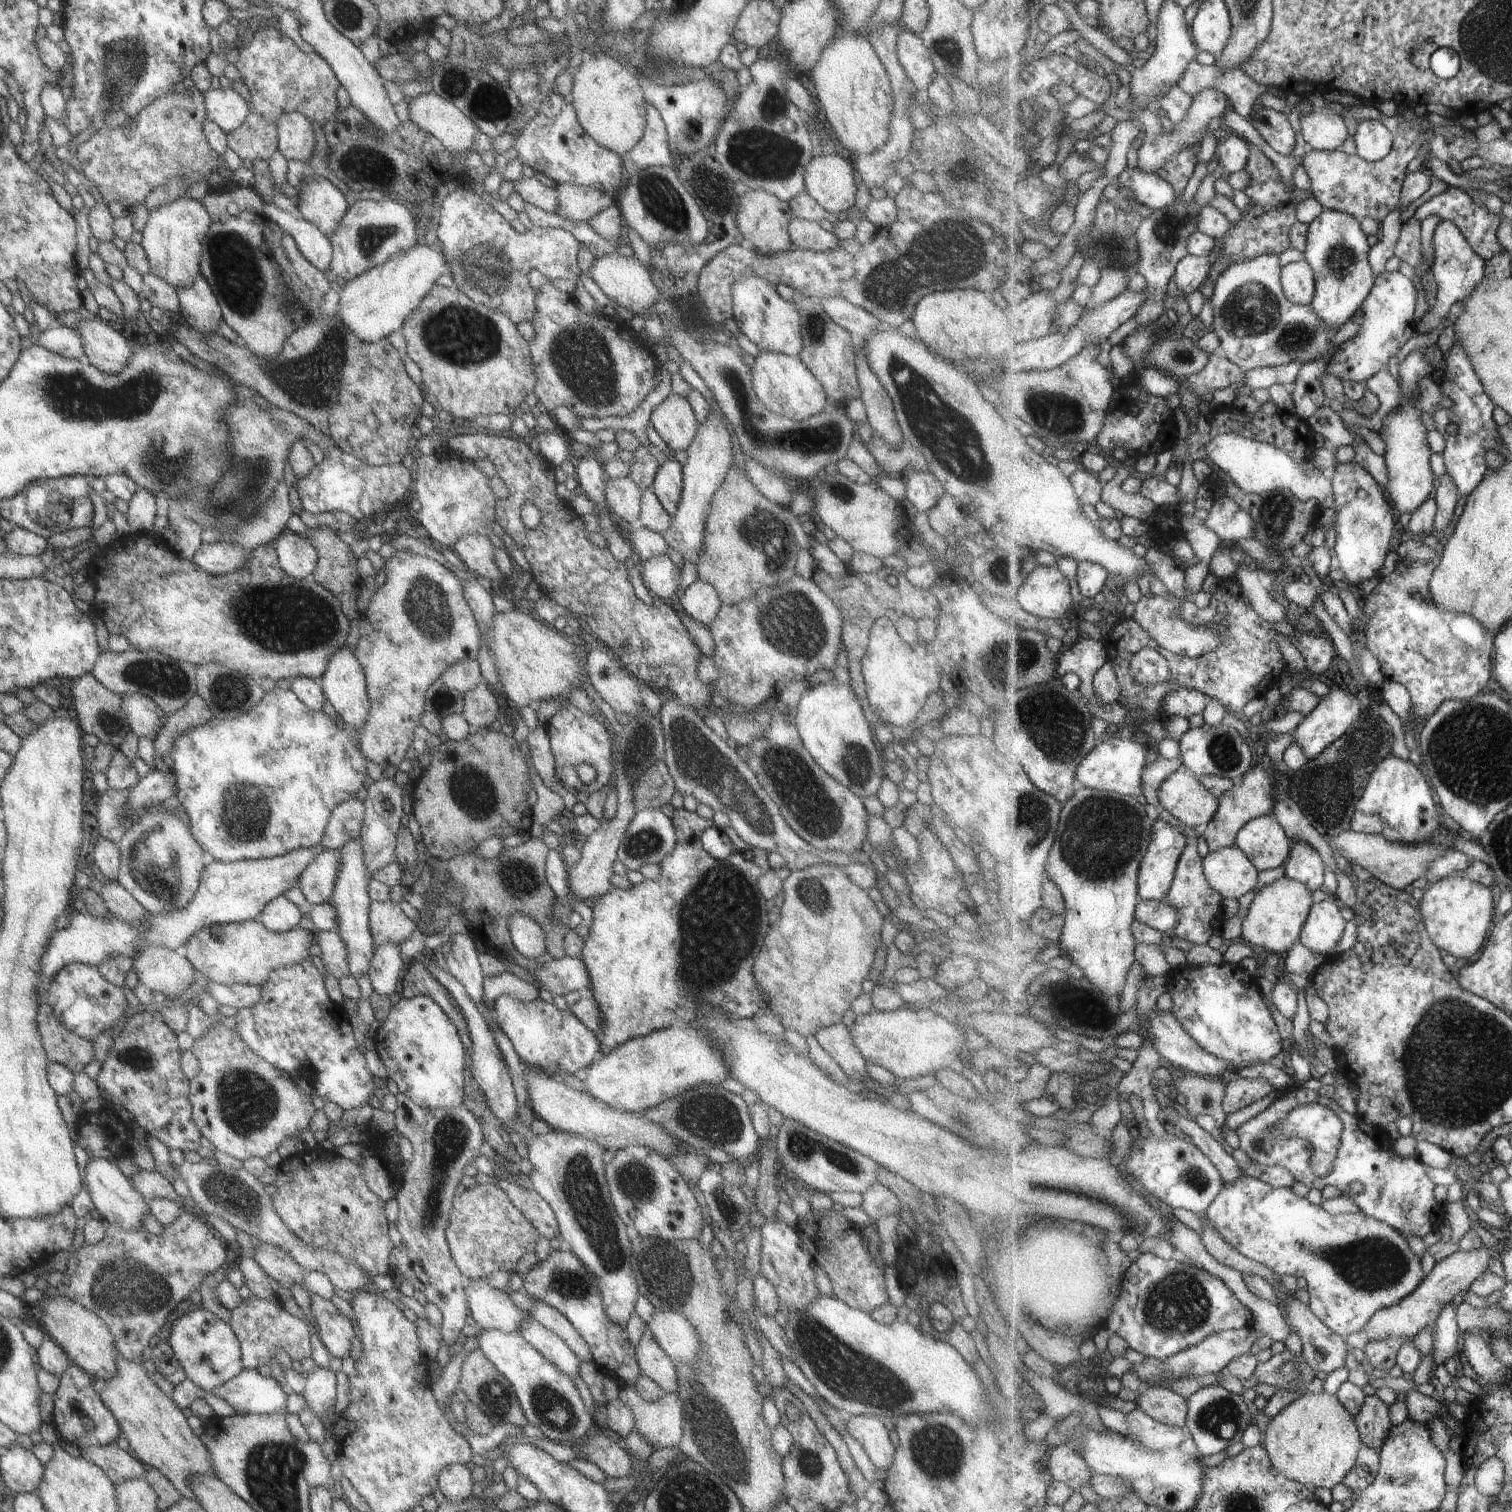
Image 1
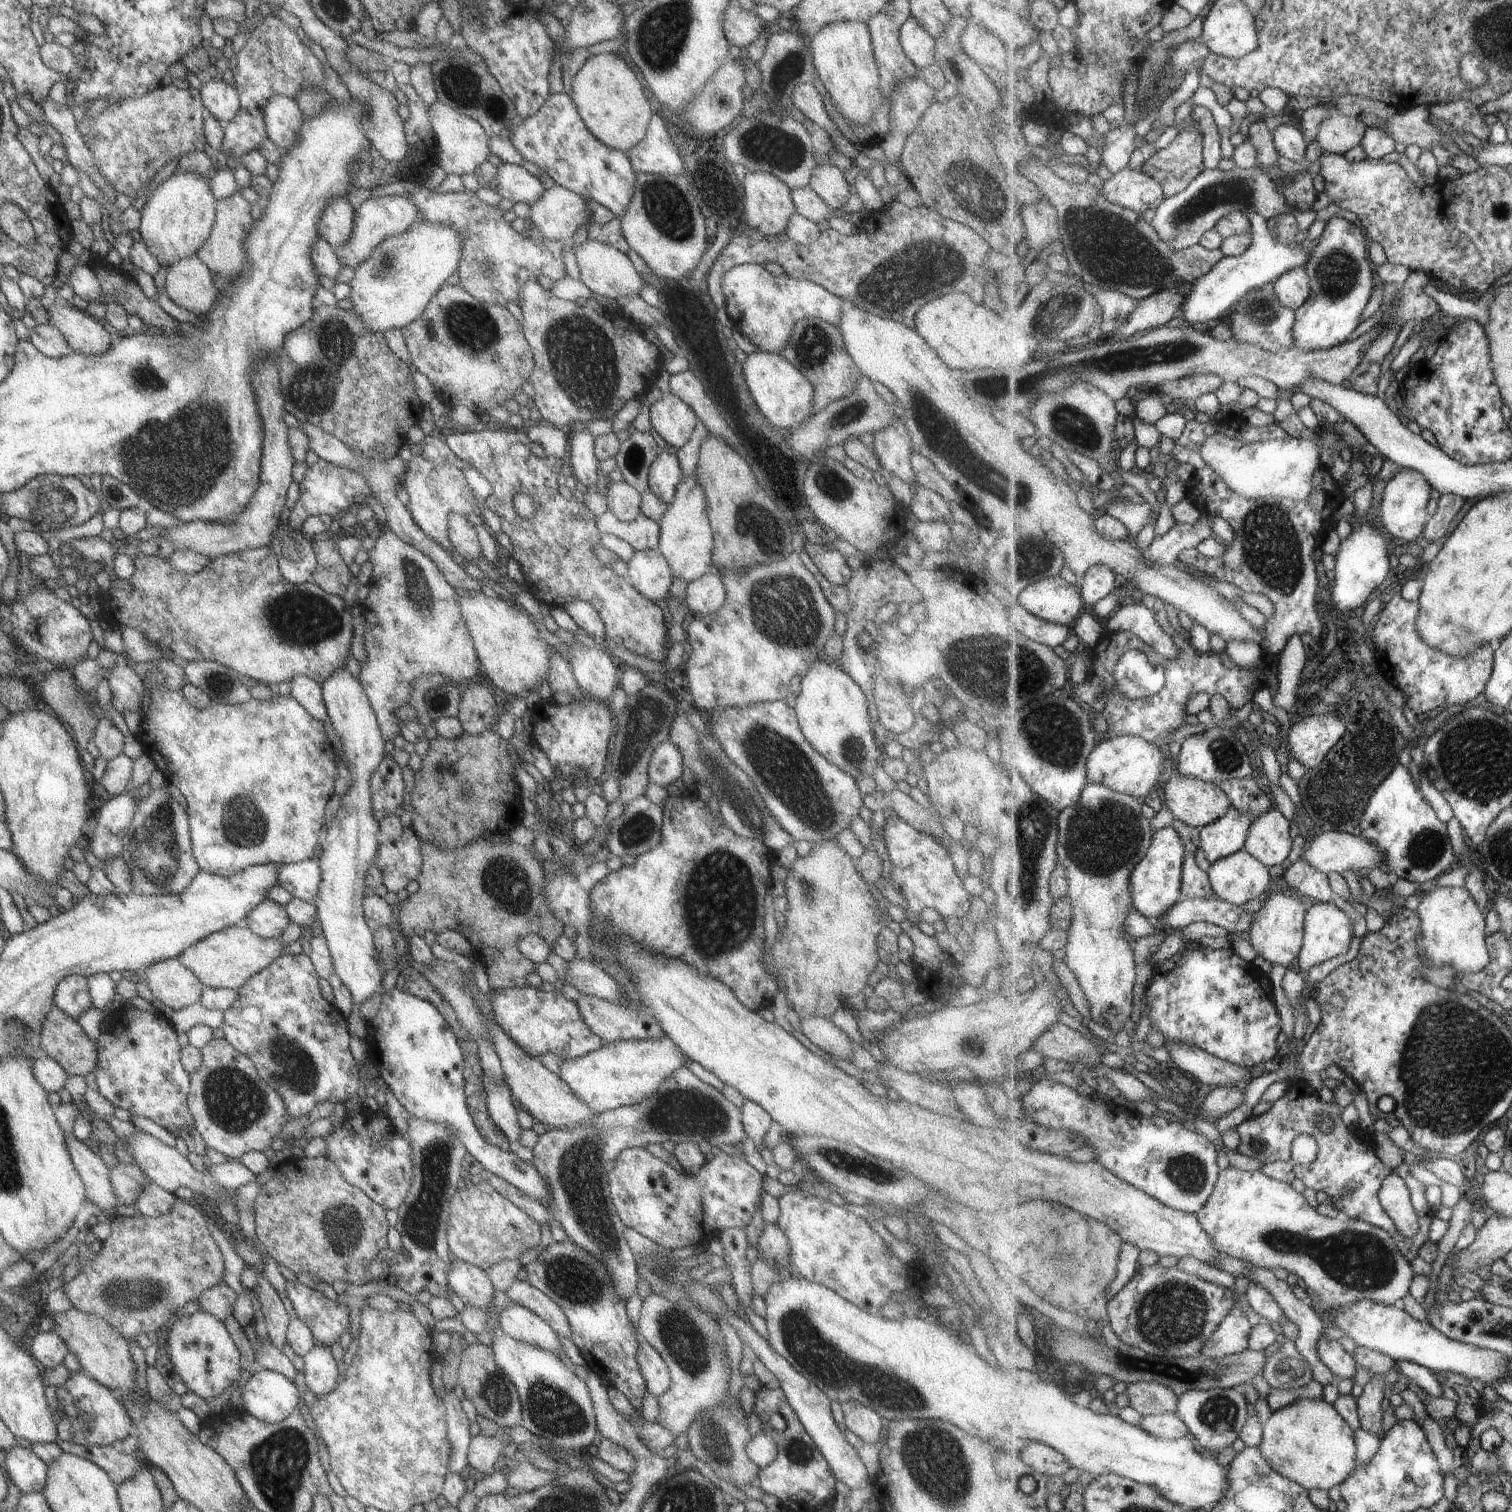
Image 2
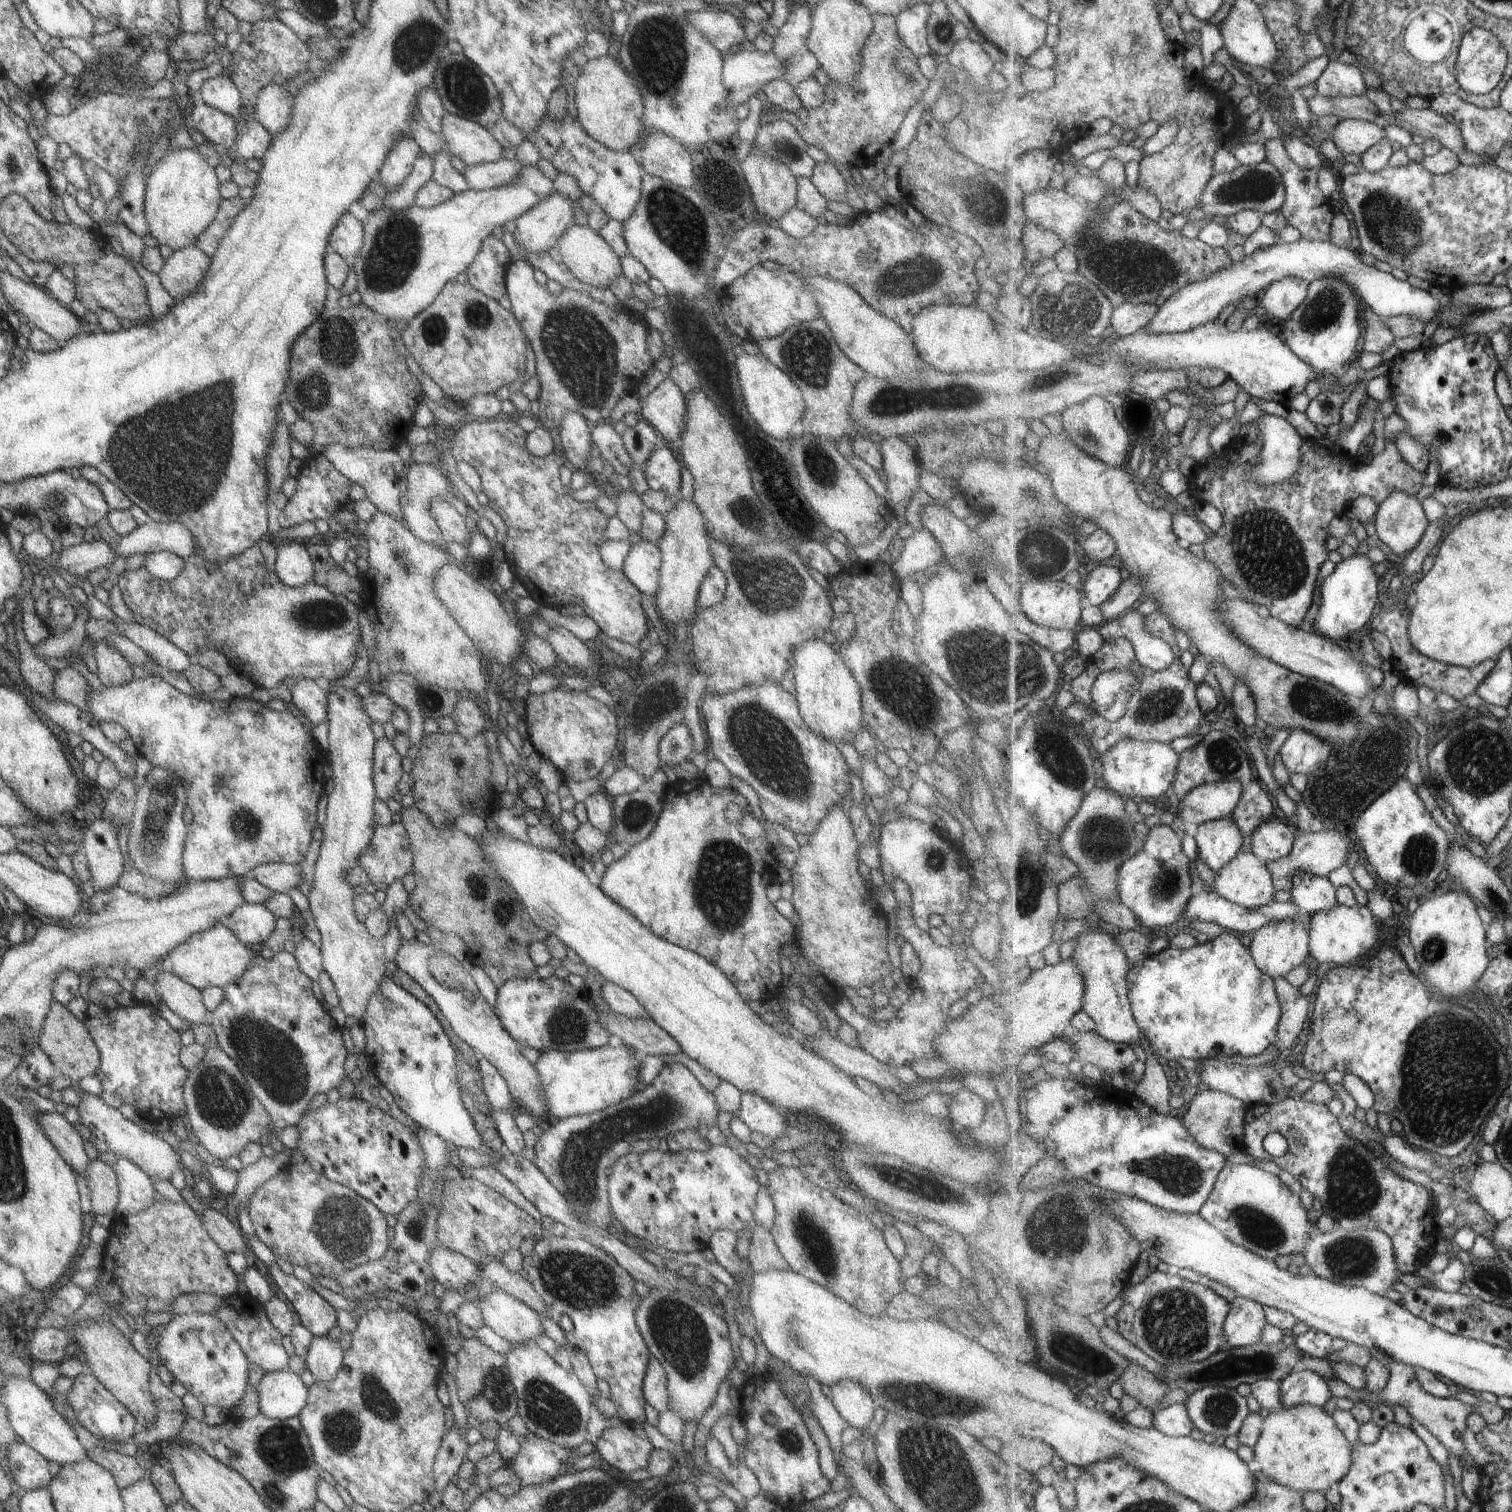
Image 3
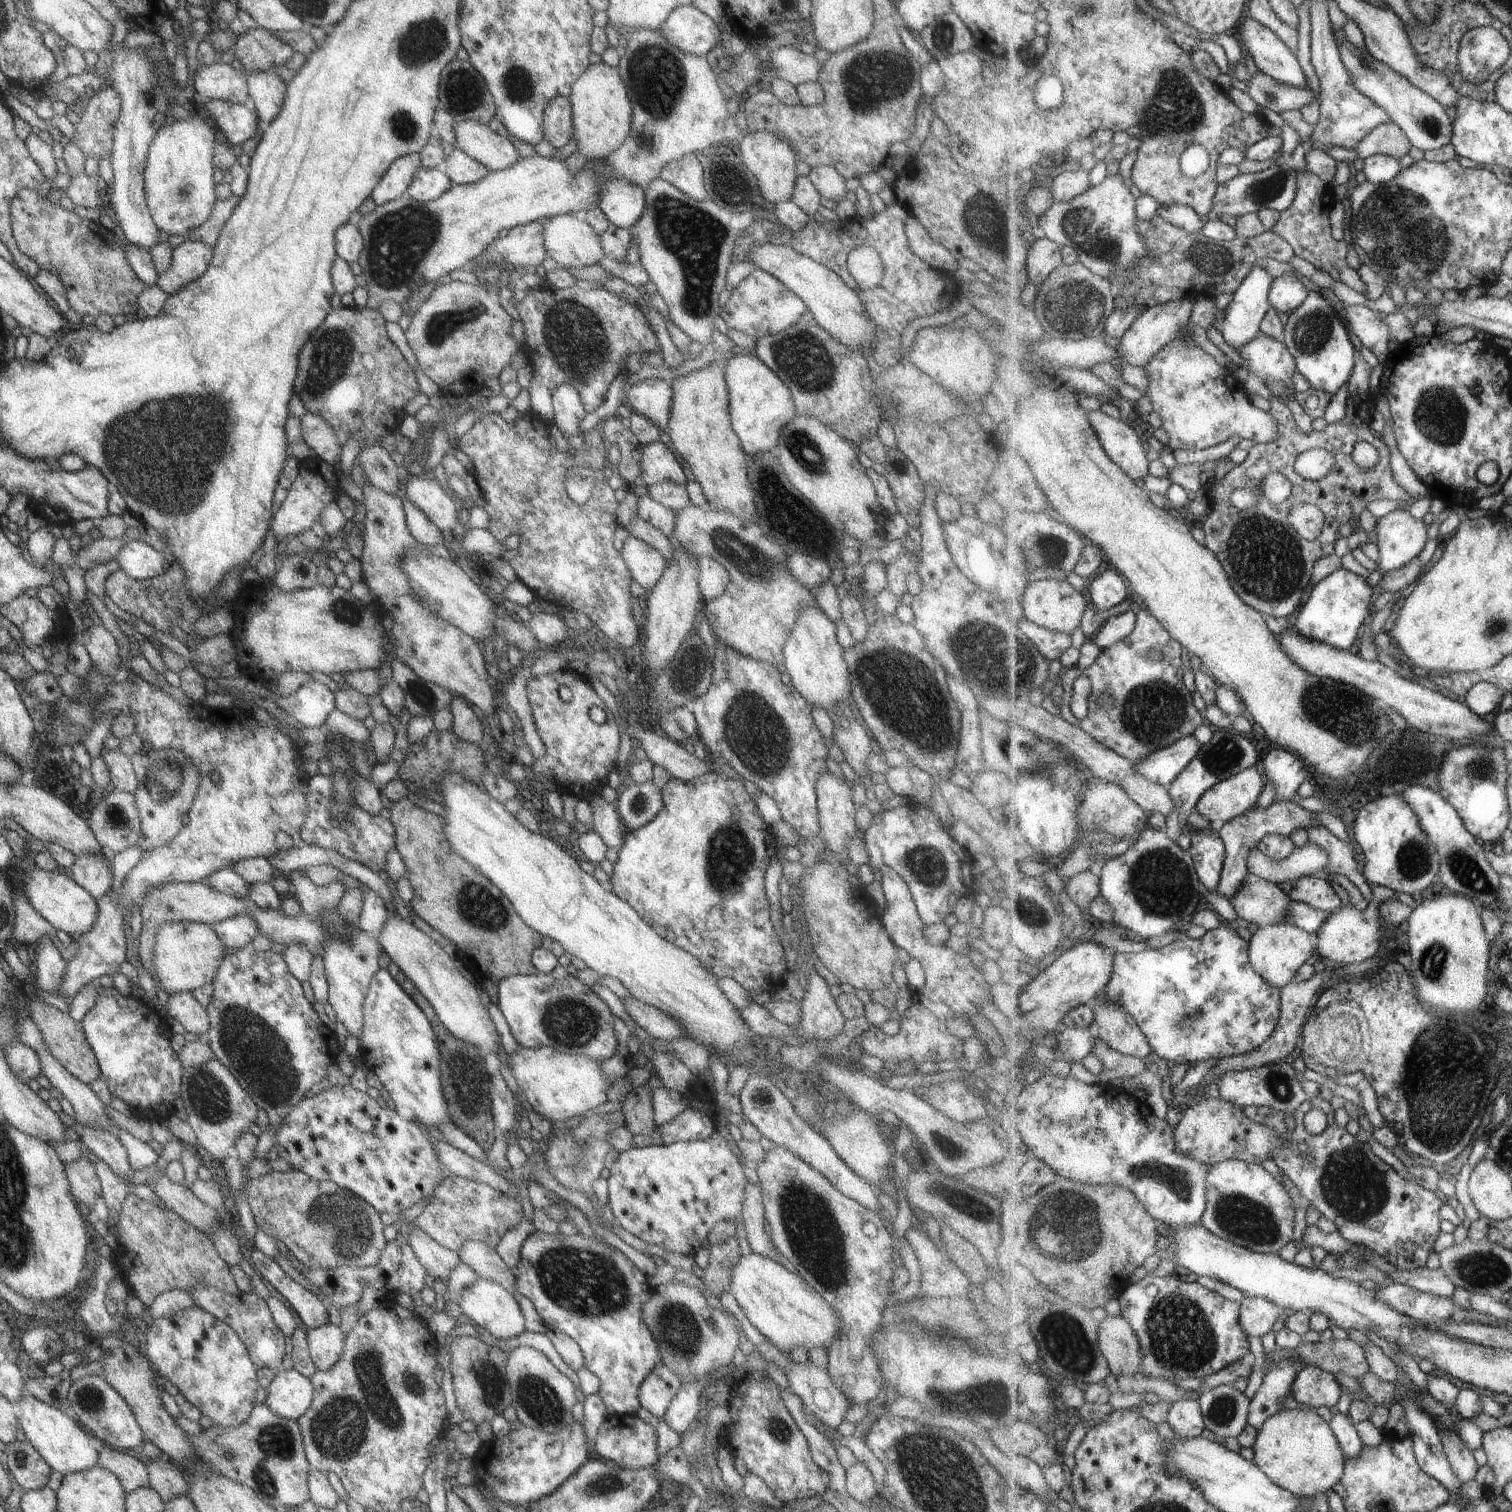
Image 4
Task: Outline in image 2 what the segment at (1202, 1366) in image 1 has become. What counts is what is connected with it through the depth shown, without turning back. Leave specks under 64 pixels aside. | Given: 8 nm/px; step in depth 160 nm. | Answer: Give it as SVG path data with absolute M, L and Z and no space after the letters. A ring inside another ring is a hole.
M1235 1305L1229 1316L1212 1334L1199 1355L1212 1359L1222 1359L1248 1349L1253 1330L1247 1314Z

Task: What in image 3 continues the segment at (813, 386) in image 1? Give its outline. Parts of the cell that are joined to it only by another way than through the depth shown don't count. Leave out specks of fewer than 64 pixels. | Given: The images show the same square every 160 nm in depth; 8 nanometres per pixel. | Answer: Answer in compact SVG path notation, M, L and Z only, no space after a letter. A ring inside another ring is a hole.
M747 353L736 356L734 370L745 410L755 424L767 436L771 436L775 440L788 440L795 432L797 422L804 411L801 391L783 371L771 364L764 356L748 355Z

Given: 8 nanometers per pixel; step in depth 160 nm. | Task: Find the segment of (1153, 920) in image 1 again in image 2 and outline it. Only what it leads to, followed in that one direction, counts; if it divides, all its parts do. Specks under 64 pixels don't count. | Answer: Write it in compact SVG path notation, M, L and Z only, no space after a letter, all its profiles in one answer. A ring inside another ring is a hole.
M1183 898L1174 904L1160 919L1164 928L1181 933L1193 922L1209 922L1226 928L1229 932L1250 930L1255 913L1243 910L1239 905L1225 902L1223 899Z

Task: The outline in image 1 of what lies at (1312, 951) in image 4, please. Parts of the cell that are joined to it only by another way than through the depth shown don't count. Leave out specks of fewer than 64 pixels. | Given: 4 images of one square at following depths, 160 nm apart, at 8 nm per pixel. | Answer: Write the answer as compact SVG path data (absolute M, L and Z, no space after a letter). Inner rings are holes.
M1280 873L1273 878L1272 883L1256 892L1242 924L1240 940L1246 944L1261 946L1268 953L1284 957L1287 950L1293 948L1293 945L1300 940L1313 905L1313 890L1308 884Z

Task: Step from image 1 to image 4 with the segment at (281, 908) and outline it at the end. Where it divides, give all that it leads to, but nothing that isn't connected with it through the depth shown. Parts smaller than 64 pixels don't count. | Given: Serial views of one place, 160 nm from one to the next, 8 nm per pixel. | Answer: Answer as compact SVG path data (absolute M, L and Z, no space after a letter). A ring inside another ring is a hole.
M247 914L231 916L209 926L228 951L249 945L259 932L255 921Z

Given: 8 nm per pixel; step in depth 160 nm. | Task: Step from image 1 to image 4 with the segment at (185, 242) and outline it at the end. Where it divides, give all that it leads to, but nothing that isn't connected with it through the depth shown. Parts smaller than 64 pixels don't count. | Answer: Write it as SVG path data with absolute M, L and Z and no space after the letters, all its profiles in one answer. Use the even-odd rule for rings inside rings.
M189 108L189 116L160 126L148 144L143 169L144 201L153 224L165 234L185 235L209 214L214 195L212 148L214 128L207 118L199 118Z

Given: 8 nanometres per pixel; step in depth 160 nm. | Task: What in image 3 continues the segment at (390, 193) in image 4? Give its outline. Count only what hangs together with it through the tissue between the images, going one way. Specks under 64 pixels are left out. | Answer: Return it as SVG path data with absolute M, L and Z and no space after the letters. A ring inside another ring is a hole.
M403 135L396 140L376 172L378 181L387 193L401 184L419 154L421 152L411 137Z

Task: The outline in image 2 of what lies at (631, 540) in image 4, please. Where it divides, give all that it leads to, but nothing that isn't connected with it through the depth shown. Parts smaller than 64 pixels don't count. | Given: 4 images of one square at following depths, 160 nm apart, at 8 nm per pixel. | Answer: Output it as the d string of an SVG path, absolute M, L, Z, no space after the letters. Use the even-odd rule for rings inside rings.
M656 548L635 551L626 565L625 580L641 596L651 602L667 599L673 576L669 565Z

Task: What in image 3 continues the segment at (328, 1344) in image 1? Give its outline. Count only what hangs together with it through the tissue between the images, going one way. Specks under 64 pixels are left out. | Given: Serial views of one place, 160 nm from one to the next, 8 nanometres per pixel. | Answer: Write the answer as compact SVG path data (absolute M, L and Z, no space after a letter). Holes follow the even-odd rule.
M275 1264L258 1265L263 1272L269 1272L285 1300L293 1306L299 1322L314 1336L327 1335L336 1325L335 1309L311 1287L293 1275L283 1273Z

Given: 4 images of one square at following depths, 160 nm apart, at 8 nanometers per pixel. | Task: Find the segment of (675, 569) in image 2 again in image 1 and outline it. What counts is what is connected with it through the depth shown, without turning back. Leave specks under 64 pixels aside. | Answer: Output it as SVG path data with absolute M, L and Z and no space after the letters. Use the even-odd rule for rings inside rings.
M711 410L704 422L698 423L696 433L685 452L687 460L682 465L682 491L677 508L670 517L669 526L660 533L669 548L673 548L682 557L688 558L691 563L696 564L702 545L704 522L709 510L710 498L725 478L726 472L733 462L729 430L725 428L721 417L715 411Z

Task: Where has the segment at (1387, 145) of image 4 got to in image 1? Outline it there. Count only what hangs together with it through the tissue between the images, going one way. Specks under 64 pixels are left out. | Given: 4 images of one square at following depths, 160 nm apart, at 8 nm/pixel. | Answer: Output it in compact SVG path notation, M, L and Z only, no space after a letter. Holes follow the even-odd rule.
M1325 102L1318 103L1312 113L1299 115L1299 120L1300 133L1313 149L1337 151L1349 136L1345 120Z

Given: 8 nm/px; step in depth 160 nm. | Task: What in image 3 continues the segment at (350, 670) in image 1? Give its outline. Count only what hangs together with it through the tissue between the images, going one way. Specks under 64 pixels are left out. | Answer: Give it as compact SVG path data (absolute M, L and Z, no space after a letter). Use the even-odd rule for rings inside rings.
M330 682L329 687L324 691L326 698L326 715L324 718L327 724L327 762L331 764L333 777L327 783L327 802L325 809L325 822L322 826L322 837L320 848L313 867L311 886L306 898L309 903L309 910L312 914L314 924L320 934L320 953L322 958L323 971L329 975L335 994L338 996L338 1005L343 1010L345 1016L361 1019L367 1001L377 990L378 984L384 977L385 964L387 958L385 954L395 954L401 944L401 935L394 923L394 916L401 913L405 904L408 904L408 892L405 892L402 882L395 879L384 890L385 899L380 909L385 913L390 925L387 932L381 938L373 938L366 931L364 924L359 922L353 910L353 887L346 881L346 873L357 866L358 856L368 847L372 839L375 826L373 820L372 804L374 797L374 786L372 781L372 758L375 746L375 736L371 733L372 720L365 714L362 702L354 689L348 689L338 685L337 682Z

